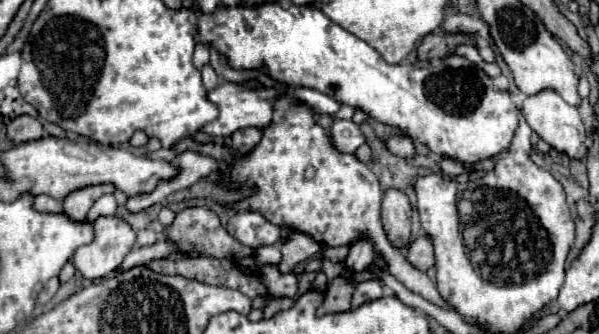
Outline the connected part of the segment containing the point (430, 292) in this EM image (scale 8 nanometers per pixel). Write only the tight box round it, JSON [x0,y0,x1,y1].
[229,98,449,308]

